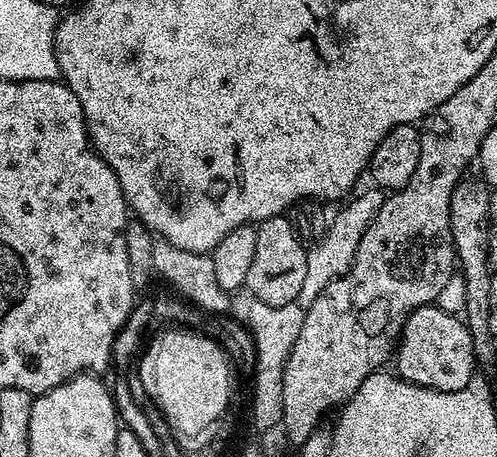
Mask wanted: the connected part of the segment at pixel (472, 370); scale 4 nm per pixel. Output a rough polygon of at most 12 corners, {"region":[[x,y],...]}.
{"region":[[459,314],[408,316],[394,352],[407,383],[457,391],[477,374]]}

